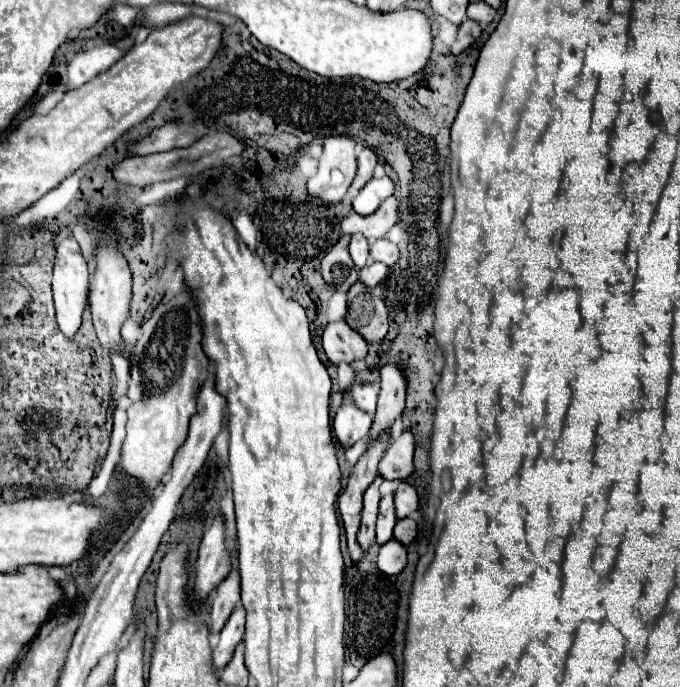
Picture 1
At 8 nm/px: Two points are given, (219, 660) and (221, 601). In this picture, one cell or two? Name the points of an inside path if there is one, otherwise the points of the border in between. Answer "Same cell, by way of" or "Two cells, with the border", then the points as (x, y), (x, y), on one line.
Two cells, with the border (215, 637), (217, 634), (220, 634), (220, 631), (222, 631), (224, 625), (226, 625), (228, 619), (230, 618), (230, 615), (232, 615), (235, 609)

